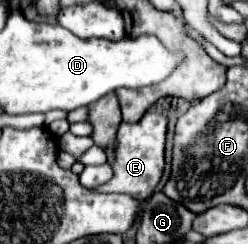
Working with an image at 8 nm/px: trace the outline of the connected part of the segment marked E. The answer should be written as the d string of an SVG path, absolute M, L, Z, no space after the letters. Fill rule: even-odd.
M146 111L144 117L138 123L120 123L118 129L118 141L114 147L114 177L104 183L98 185L92 191L100 191L106 193L106 189L110 193L128 193L132 197L138 197L142 201L146 201L156 185L160 183L162 171L164 171L164 147L166 147L166 131L168 131L168 115L166 113L156 113L156 111Z

